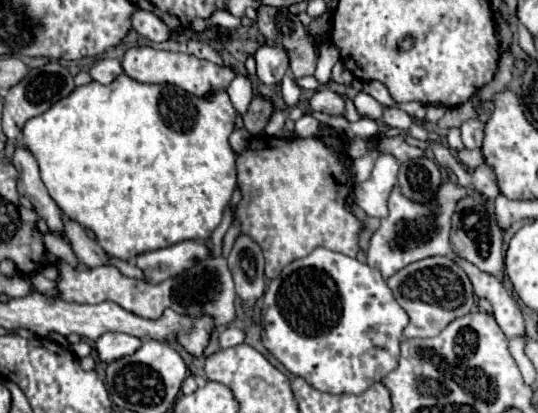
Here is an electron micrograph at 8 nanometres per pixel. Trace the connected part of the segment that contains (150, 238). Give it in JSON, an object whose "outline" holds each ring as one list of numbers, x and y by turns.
{"outline":[[122,74,116,78,116,82,104,86,98,82,90,82,86,86,76,88,70,96,58,100,50,110,44,114,28,120,22,128,22,146,32,152,40,166,40,176,42,182,46,184,52,200,58,204,58,208,68,216,70,220,76,220,80,226,92,230,96,234,98,244,108,252,110,256,116,256,120,260,130,260,136,258,138,254,158,250,164,246,172,246,182,240,208,240,212,236,212,230,220,224,224,206,228,204,234,188,236,188,236,156,228,144,228,136,234,130,234,120,236,120,236,110,228,98,226,92,216,92,208,98,198,98,188,94,182,88,170,86,170,84,142,84,136,82,134,78]]}

